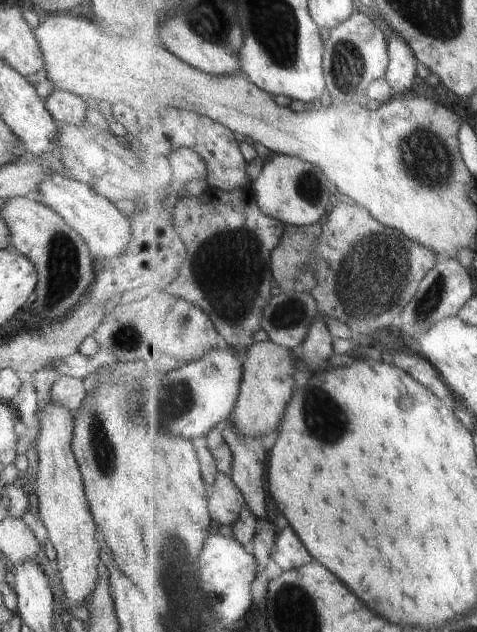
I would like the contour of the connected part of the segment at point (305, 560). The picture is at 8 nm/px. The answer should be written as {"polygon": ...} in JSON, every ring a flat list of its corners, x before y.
{"polygon":[[288,526,276,539,276,550,273,560,284,570,300,568,304,564,312,564,314,556,310,550,304,546,304,542,298,538,298,534]]}

